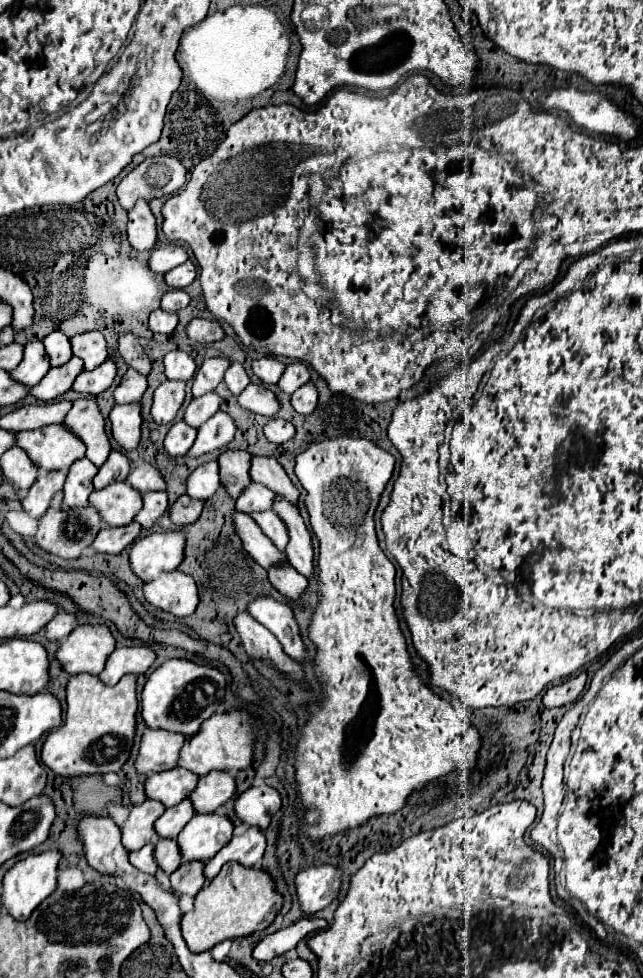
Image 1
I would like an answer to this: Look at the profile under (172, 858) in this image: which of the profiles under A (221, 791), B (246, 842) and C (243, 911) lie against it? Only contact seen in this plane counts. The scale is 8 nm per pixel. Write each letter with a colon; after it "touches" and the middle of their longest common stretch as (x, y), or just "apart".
A: apart
B: apart
C: apart

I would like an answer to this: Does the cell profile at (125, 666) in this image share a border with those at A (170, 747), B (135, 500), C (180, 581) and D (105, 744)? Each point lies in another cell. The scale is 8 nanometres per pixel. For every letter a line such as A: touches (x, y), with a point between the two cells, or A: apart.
A: apart
B: apart
C: apart
D: touches (117, 681)

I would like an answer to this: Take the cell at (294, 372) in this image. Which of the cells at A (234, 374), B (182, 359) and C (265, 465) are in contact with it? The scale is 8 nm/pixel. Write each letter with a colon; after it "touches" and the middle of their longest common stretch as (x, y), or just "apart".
A: apart
B: apart
C: apart

